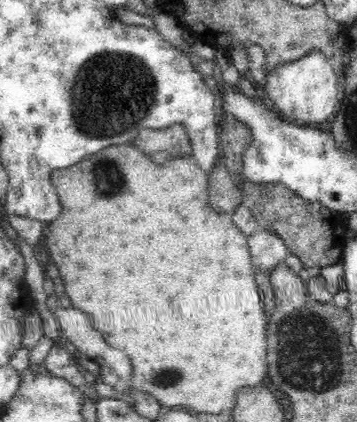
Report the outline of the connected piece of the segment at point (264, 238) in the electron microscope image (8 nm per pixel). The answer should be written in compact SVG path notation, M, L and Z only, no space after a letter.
M259 228L251 237L247 237L253 266L260 271L270 272L274 265L285 261L288 249L284 240L267 229Z

